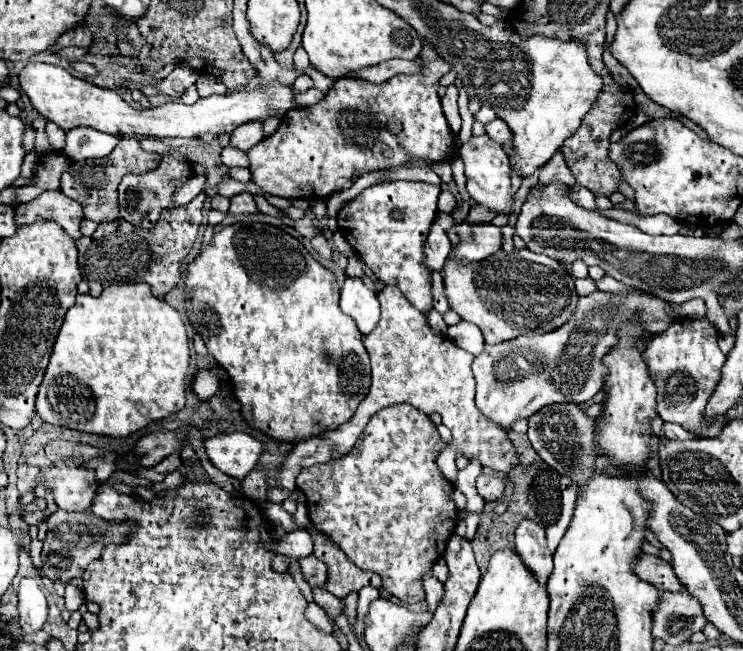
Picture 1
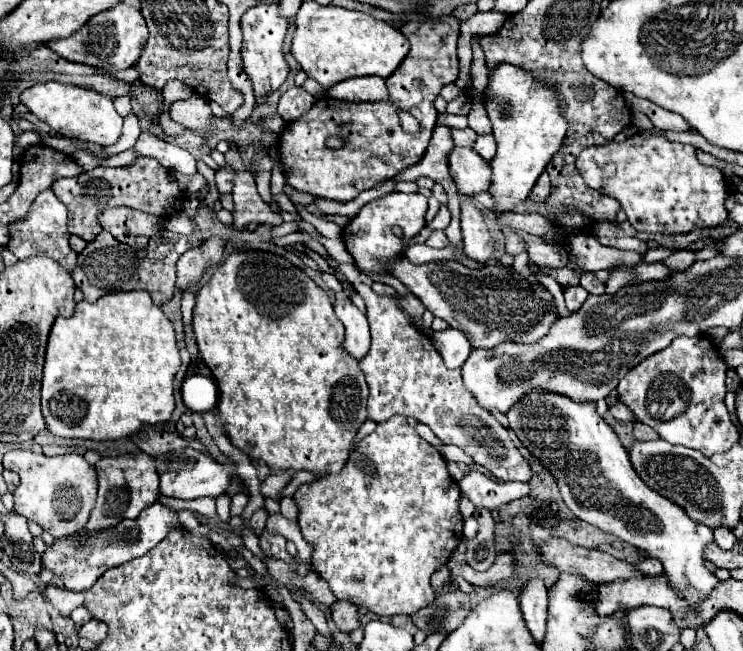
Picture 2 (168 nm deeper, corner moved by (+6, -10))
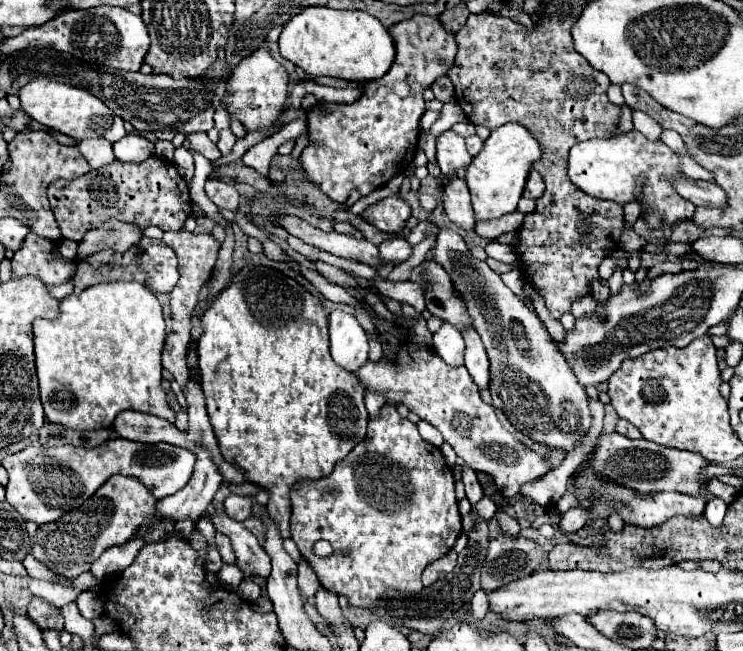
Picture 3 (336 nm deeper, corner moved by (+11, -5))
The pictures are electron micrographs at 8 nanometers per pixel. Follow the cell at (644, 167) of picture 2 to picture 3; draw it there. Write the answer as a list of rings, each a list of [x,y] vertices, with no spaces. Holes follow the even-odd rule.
[[[634,129],[630,133],[622,133],[612,139],[588,139],[574,145],[568,157],[568,177],[582,193],[598,199],[610,199],[622,205],[628,201],[638,201],[640,205],[648,203],[652,207],[650,213],[644,211],[642,207],[642,215],[646,217],[646,223],[650,227],[662,227],[662,225],[672,227],[680,219],[692,217],[696,209],[686,199],[680,199],[680,195],[676,195],[670,183],[672,175],[682,173],[678,163],[680,161],[670,147],[666,147],[662,141],[648,141],[640,131]],[[638,175],[646,177],[642,183],[640,199],[634,197]]]

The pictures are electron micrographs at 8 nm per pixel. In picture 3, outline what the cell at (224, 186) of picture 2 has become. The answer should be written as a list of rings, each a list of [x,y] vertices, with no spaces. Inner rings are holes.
[[[208,179],[204,185],[204,191],[208,195],[208,199],[218,205],[220,209],[228,209],[228,211],[236,211],[238,203],[240,203],[240,195],[234,189],[234,185],[216,181],[216,179]]]

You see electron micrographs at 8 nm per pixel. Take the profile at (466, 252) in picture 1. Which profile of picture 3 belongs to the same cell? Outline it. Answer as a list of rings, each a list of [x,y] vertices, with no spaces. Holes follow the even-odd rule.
[[[450,179],[444,183],[444,193],[442,193],[442,205],[444,213],[452,223],[458,227],[472,231],[476,225],[476,219],[472,215],[472,205],[470,205],[470,193],[466,187],[464,179]]]

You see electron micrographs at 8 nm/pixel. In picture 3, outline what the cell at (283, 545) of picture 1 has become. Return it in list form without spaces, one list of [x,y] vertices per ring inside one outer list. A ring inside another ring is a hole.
[[[223,563],[221,569],[217,572],[217,576],[227,588],[233,591],[238,588],[239,584],[244,579],[244,574],[236,564],[230,565]]]

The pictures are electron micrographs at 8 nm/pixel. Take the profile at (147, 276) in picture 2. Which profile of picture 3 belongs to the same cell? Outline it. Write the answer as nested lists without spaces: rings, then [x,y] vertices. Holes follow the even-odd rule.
[[[142,237],[140,243],[130,247],[130,251],[116,253],[116,251],[106,249],[106,251],[92,255],[90,259],[86,259],[84,263],[78,265],[78,271],[76,271],[72,281],[74,281],[74,287],[78,291],[86,289],[90,285],[108,283],[108,281],[138,281],[138,283],[150,287],[150,291],[154,291],[154,293],[170,293],[178,281],[176,255],[170,247],[164,245],[164,241]]]

